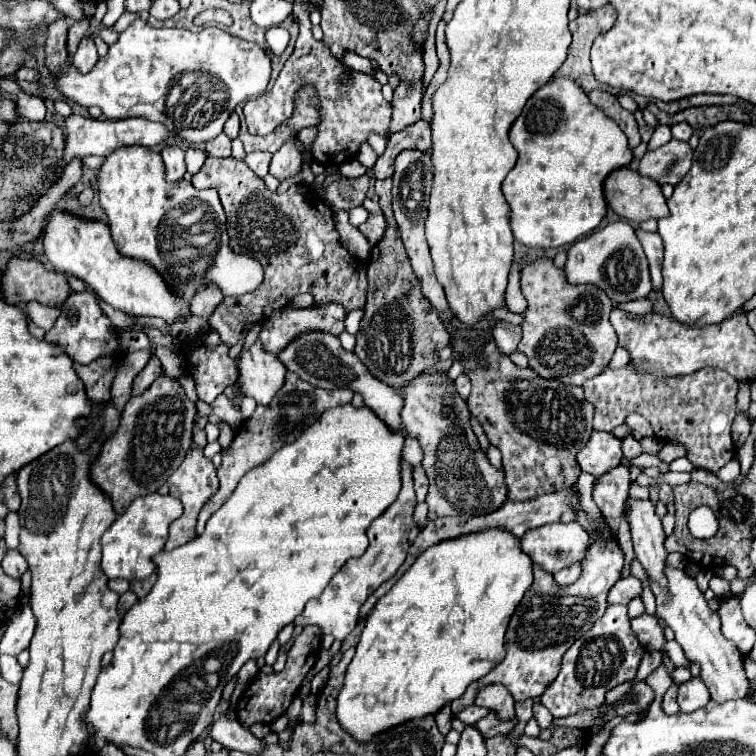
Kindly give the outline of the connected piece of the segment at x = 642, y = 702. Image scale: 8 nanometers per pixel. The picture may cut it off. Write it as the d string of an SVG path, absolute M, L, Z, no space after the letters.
M639 681L639 683L635 683L631 691L633 691L633 693L635 693L635 697L637 697L637 699L635 699L635 703L629 703L629 705L625 705L625 707L617 709L617 711L611 711L611 713L607 715L607 721L609 721L611 717L615 717L615 715L627 715L627 713L645 711L645 709L647 709L647 705L651 705L651 701L655 699L655 693L653 693L653 689L647 685L647 681Z

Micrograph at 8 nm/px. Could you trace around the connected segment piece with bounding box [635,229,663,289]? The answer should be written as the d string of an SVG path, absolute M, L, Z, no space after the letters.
M635 229L643 251L649 259L649 267L651 267L651 281L655 289L661 289L661 263L663 263L663 243L661 237L657 233L649 233L643 229Z

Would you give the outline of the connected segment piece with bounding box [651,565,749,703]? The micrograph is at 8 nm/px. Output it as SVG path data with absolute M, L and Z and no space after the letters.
M667 565L665 573L669 581L667 591L651 583L651 589L657 597L657 617L665 619L665 623L673 629L675 641L683 647L687 659L701 667L701 679L707 685L711 699L717 703L723 703L729 699L747 697L749 687L747 687L747 677L743 671L743 655L729 639L723 637L719 613L707 607L707 601L703 593L699 591L695 579L687 577L683 569L673 569Z

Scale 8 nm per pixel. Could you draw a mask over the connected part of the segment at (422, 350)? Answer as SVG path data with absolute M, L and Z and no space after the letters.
M391 179L377 181L375 191L379 195L379 205L385 213L389 229L383 241L379 241L379 245L375 245L369 255L369 293L367 305L363 309L365 313L361 319L361 329L357 333L355 355L363 361L373 377L397 387L411 381L411 377L419 375L423 369L433 369L437 351L449 345L451 335L445 329L437 309L421 293L421 285L411 269L405 245L397 237L397 225L391 211Z

